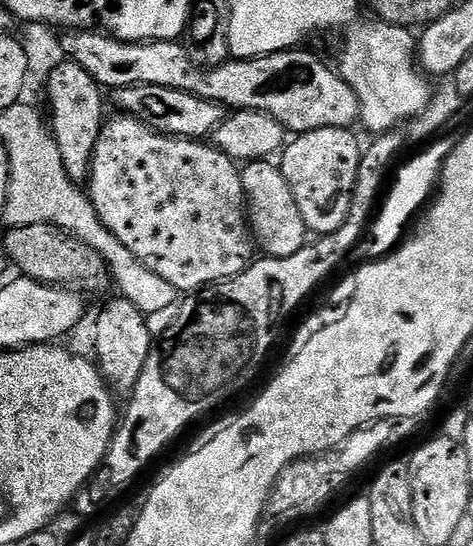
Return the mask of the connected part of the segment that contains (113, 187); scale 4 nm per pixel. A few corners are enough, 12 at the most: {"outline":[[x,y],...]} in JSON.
{"outline":[[109,117],[91,209],[199,292],[252,265],[241,167]]}

